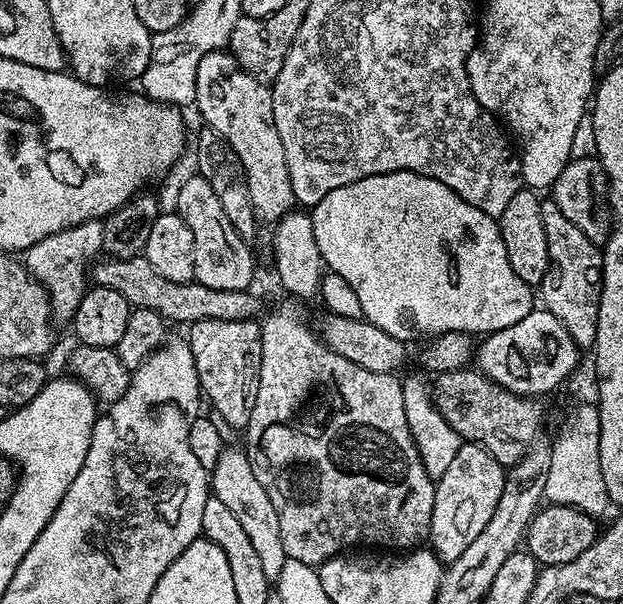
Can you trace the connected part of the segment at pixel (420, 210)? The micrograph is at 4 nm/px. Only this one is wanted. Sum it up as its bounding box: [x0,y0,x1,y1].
[308,170,535,344]

